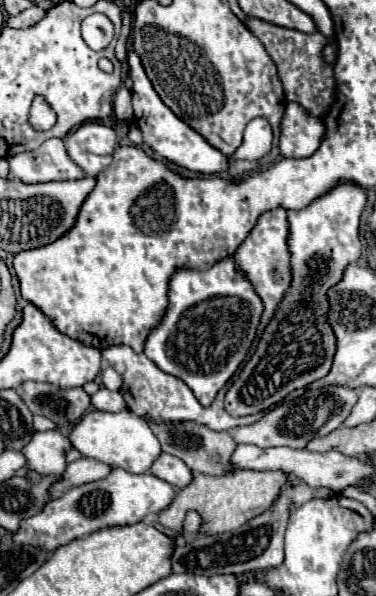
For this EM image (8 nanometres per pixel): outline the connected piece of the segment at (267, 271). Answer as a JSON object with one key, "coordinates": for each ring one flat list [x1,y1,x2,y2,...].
{"coordinates":[[286,209,266,211,266,213,260,215,256,227,250,231,246,241,234,253,238,269,242,273,246,273,246,277,254,285,256,293,264,301,264,313,262,313,260,325,257,329,257,337,260,337,265,327,274,317,274,311,278,309,278,303,282,301,282,295,286,295,286,291,290,287,290,279,292,279,292,275,290,275,290,251,286,247,288,233,290,233,290,227,286,223]]}

